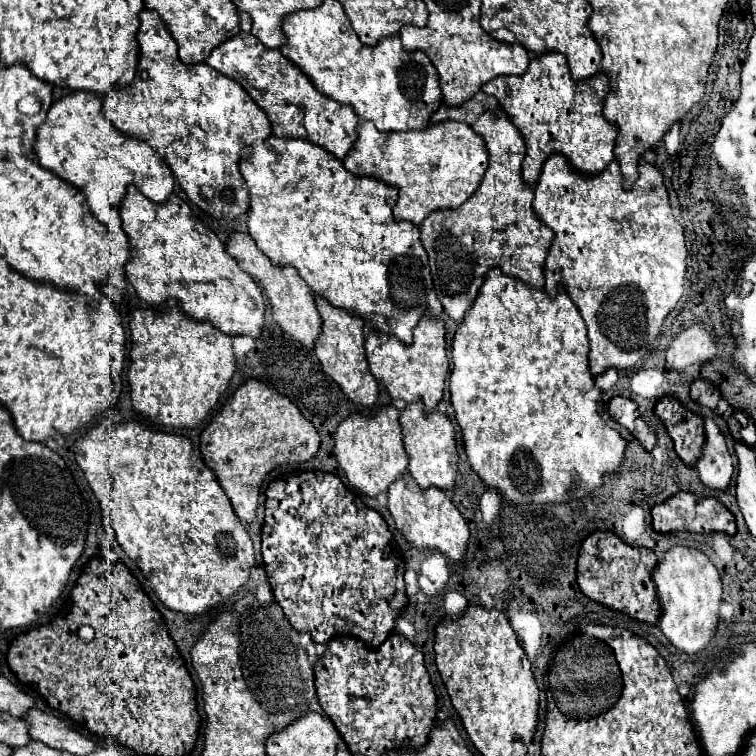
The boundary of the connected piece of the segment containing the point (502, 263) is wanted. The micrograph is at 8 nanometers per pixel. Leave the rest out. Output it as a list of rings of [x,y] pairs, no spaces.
[[[496,108],[484,112],[472,128],[484,138],[490,160],[480,186],[462,206],[438,210],[420,224],[420,240],[430,256],[434,292],[442,302],[444,312],[456,324],[462,322],[464,314],[474,304],[484,274],[494,266],[532,288],[544,288],[544,260],[554,238],[554,232],[534,214],[534,194],[520,178],[526,148],[510,118],[502,108]]]

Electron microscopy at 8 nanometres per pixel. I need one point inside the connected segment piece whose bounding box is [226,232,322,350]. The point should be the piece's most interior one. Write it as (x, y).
(294, 307)

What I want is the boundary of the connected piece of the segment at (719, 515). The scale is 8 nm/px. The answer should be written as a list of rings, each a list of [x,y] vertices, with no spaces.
[[[680,492],[668,498],[664,504],[654,506],[652,508],[652,528],[660,534],[668,534],[676,530],[698,532],[698,534],[714,534],[714,532],[724,532],[728,536],[736,534],[736,522],[730,510],[726,510],[714,498],[696,498],[694,494],[688,494],[688,492]]]

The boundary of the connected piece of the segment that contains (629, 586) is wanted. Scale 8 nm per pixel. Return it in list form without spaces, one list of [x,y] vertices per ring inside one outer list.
[[[594,532],[582,542],[580,548],[578,586],[594,602],[622,612],[638,622],[656,626],[660,620],[660,600],[656,596],[656,586],[652,580],[656,564],[658,558],[650,548],[628,546],[612,532]]]

